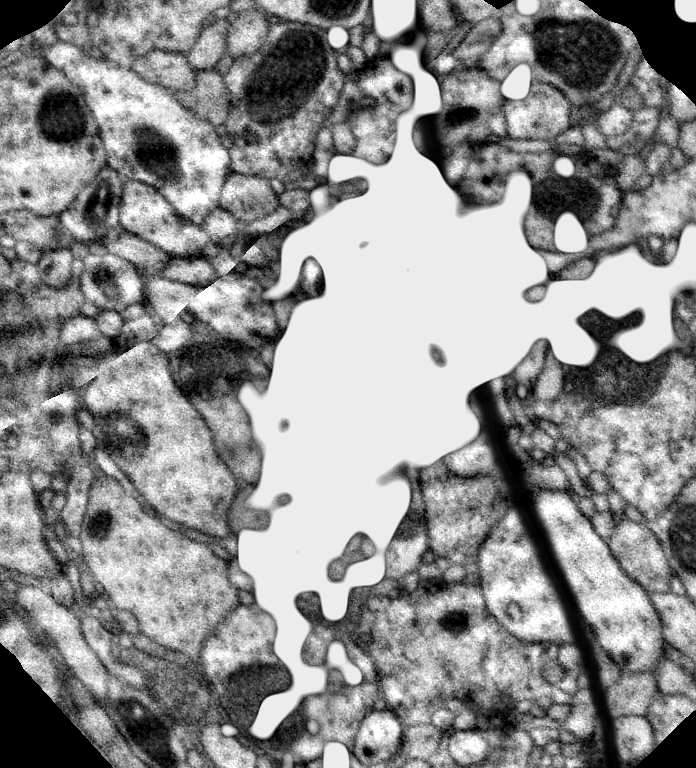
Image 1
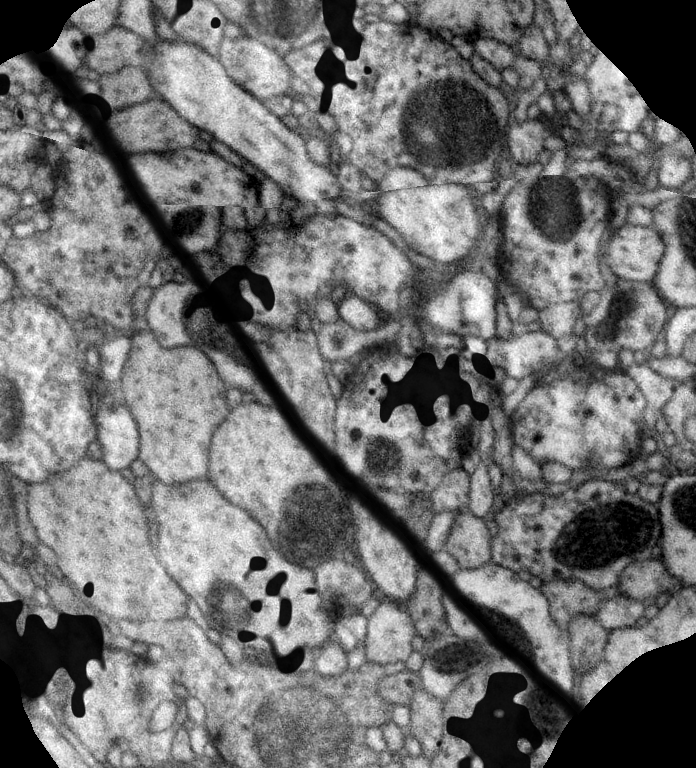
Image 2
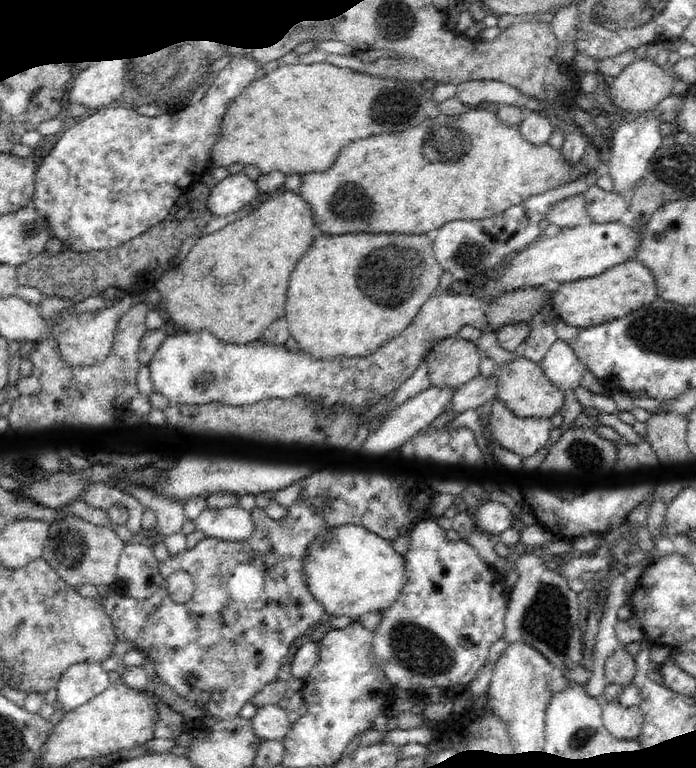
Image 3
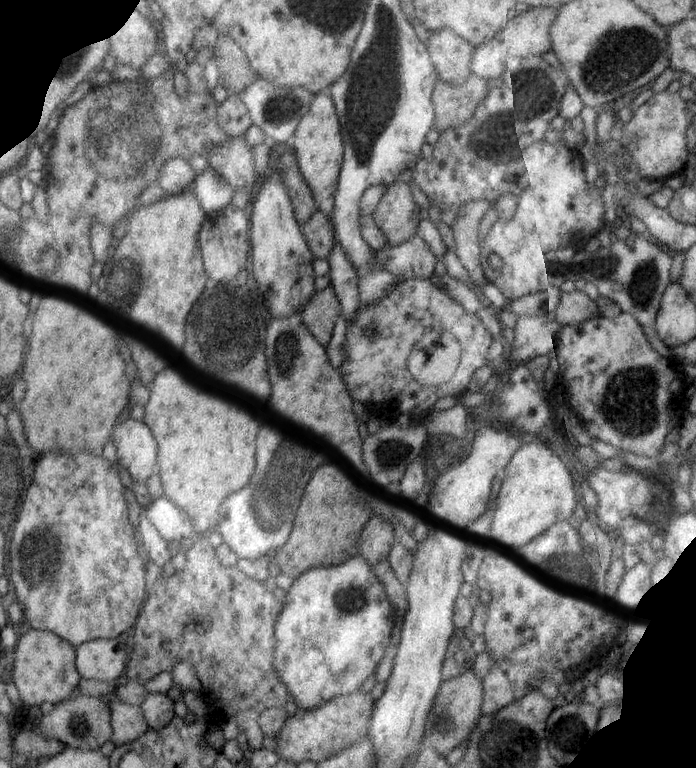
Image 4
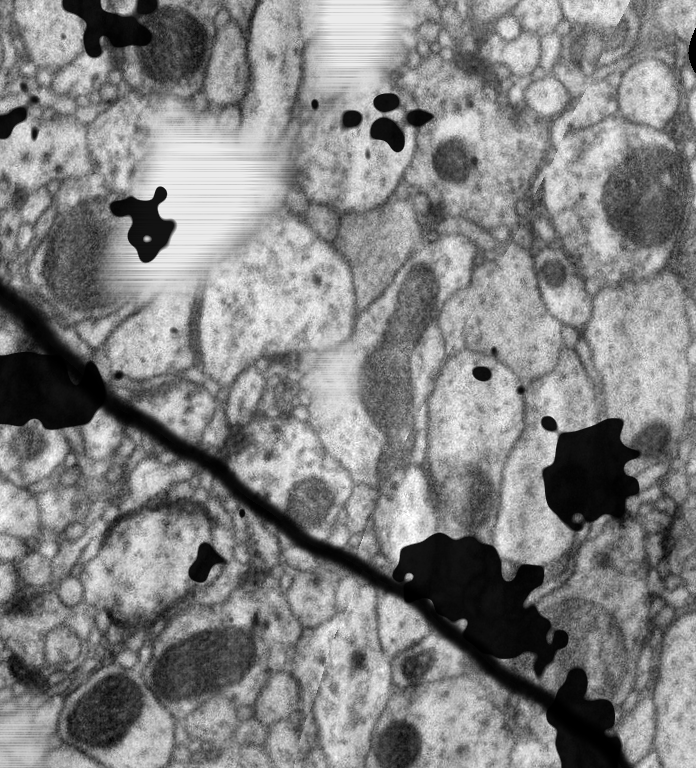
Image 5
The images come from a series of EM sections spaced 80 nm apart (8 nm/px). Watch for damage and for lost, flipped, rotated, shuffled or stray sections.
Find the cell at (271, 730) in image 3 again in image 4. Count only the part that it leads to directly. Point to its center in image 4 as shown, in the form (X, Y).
(633, 586)

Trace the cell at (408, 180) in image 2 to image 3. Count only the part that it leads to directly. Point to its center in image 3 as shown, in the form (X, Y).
(237, 524)

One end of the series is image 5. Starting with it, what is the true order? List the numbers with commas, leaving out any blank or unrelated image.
5, 1, 2, 4, 3

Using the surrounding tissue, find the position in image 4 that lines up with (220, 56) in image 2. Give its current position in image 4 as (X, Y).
(431, 750)

